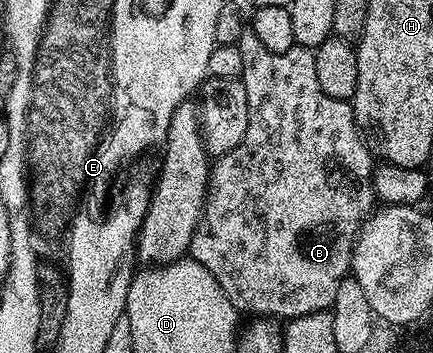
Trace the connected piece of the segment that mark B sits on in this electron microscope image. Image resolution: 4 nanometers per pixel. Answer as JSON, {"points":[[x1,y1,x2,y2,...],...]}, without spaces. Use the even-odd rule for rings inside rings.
{"points":[[243,28,238,44,240,55,244,55,244,71,241,83,248,95,248,131,244,131,244,139,232,151,217,158,210,167,210,182,206,188,206,205,202,209,202,218,198,220,196,231,192,235,189,256,196,263,208,267,212,279,220,283,224,295,228,295,239,314,254,313,255,318,269,317,271,319,289,319,321,313,329,310,336,299,336,291,340,291,340,283,351,276,354,263,354,242,362,229,362,222,374,212,376,198,374,196,375,158,358,132,354,122,354,106,350,101,332,99,320,91,320,83,316,79,316,59,309,49,295,47,283,53,273,53,256,39,249,29]]}

